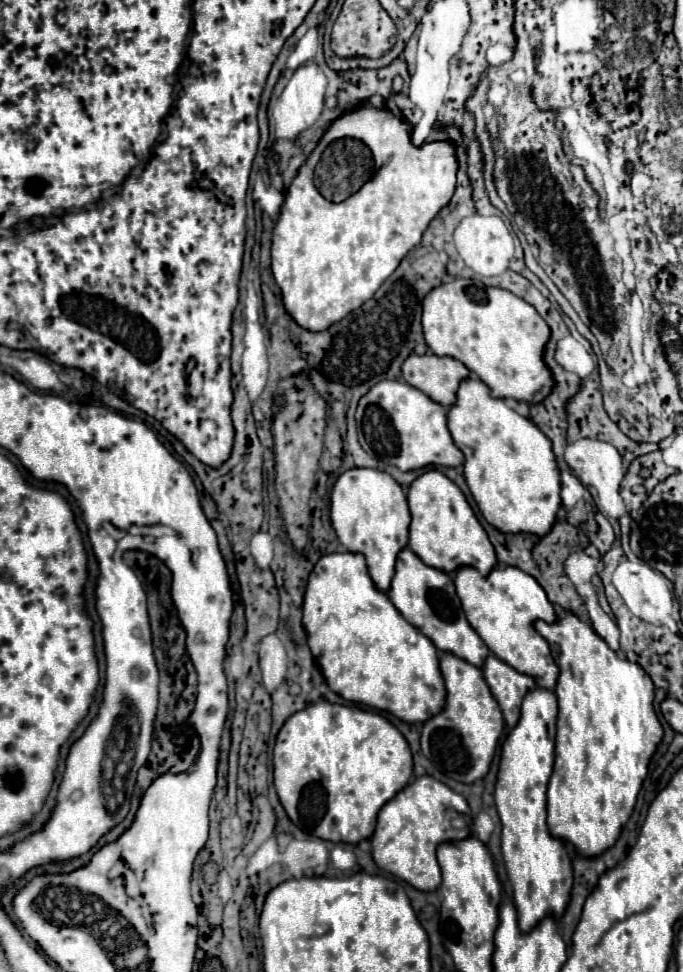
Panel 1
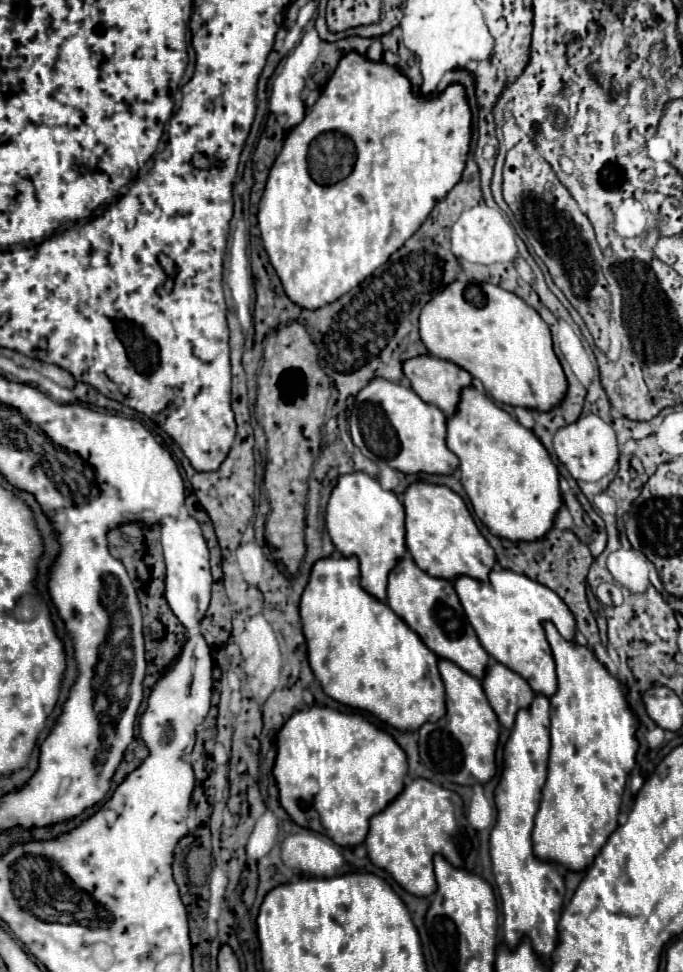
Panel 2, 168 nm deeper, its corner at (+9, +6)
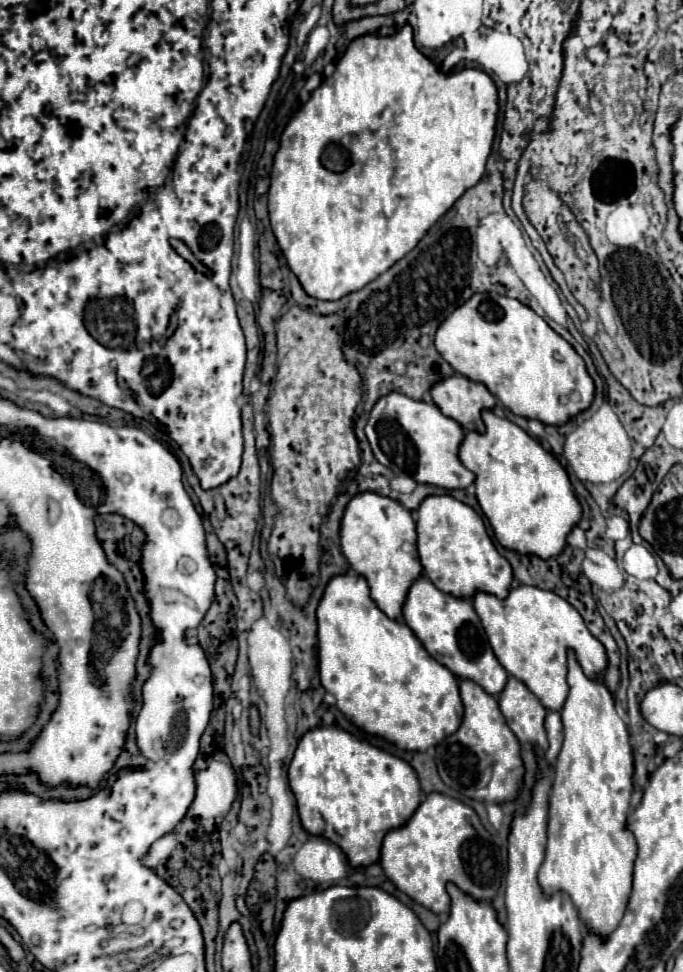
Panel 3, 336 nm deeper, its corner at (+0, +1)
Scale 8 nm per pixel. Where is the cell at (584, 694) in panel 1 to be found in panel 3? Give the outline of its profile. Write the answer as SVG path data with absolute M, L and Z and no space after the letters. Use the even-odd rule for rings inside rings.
M567 653L567 683L571 687L569 697L561 709L563 719L563 749L557 757L555 781L549 797L549 829L547 829L547 851L545 861L539 869L539 885L545 895L555 891L565 891L571 895L587 931L609 935L621 921L629 893L633 863L637 855L635 839L631 831L625 829L625 819L629 811L629 801L633 793L633 749L629 745L629 733L623 719L615 711L615 701L605 683L589 679L575 653Z

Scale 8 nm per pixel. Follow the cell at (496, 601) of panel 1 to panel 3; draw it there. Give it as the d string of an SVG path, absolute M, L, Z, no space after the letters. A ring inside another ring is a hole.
M517 585L509 591L507 599L497 599L489 593L475 593L471 603L487 631L487 639L495 657L505 671L535 693L535 697L549 711L559 711L567 699L567 649L577 653L577 659L587 677L597 677L607 667L605 647L591 635L579 611L553 591L539 587Z

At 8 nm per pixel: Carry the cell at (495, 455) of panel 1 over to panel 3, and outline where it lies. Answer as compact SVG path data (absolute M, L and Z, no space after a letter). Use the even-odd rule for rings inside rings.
M489 409L481 413L481 419L485 433L469 431L461 441L459 459L475 473L477 499L497 541L511 551L539 555L541 559L559 555L569 531L581 519L581 505L571 491L567 471L513 421L497 417Z

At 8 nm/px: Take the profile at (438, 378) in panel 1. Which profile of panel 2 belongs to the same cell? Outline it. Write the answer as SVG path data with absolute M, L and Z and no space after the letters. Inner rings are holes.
M430 354L406 360L404 374L414 392L424 402L438 406L448 418L456 412L460 392L472 384L472 376L466 370Z

